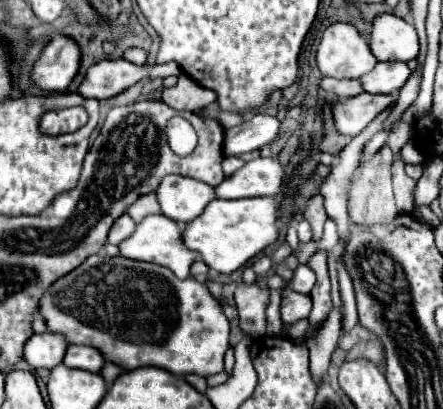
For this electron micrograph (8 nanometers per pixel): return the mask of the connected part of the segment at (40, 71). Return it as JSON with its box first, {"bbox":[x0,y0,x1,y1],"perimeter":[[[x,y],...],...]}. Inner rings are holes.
{"bbox":[30,36,80,92],"perimeter":[[[66,36],[52,38],[40,52],[30,80],[40,90],[48,92],[66,92],[68,84],[78,72],[80,48]]]}

